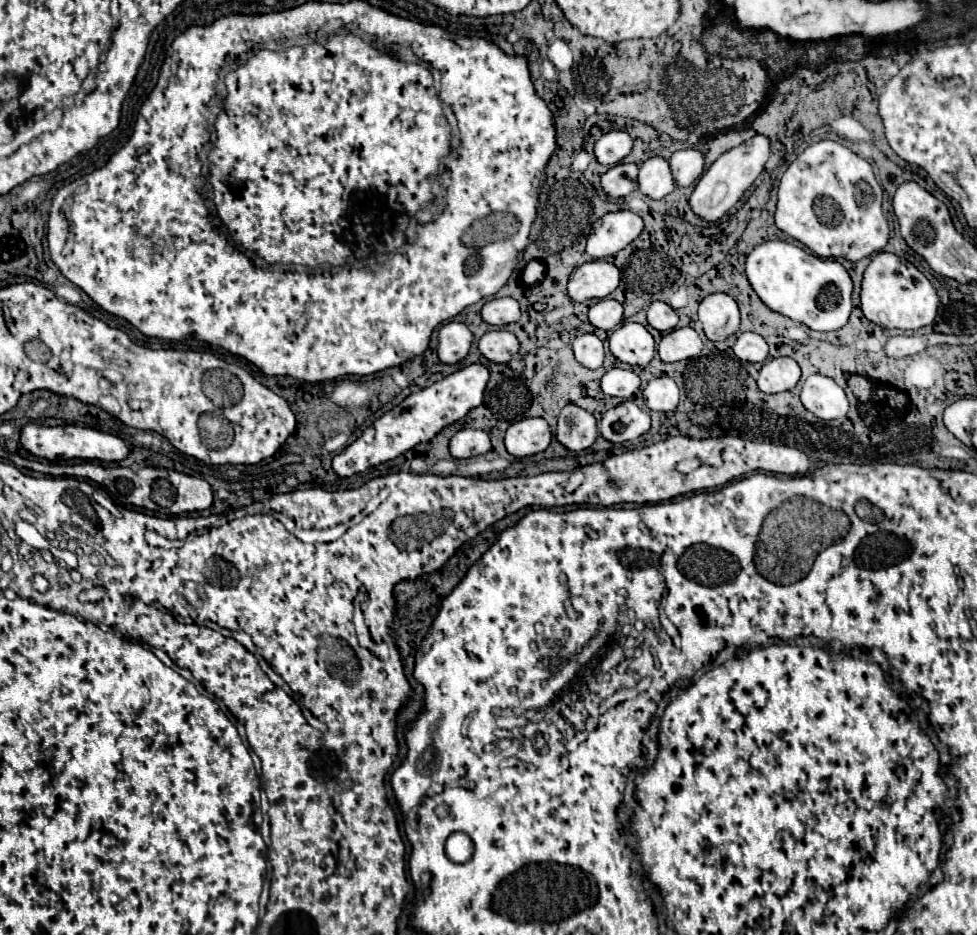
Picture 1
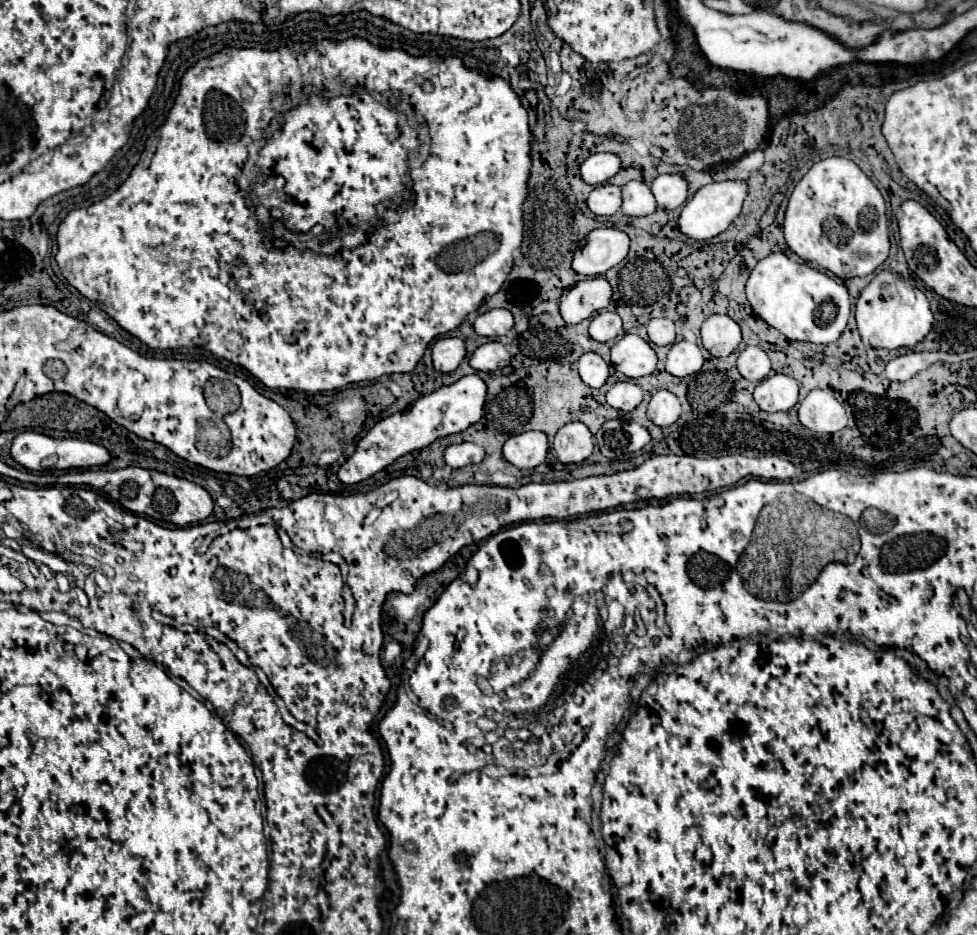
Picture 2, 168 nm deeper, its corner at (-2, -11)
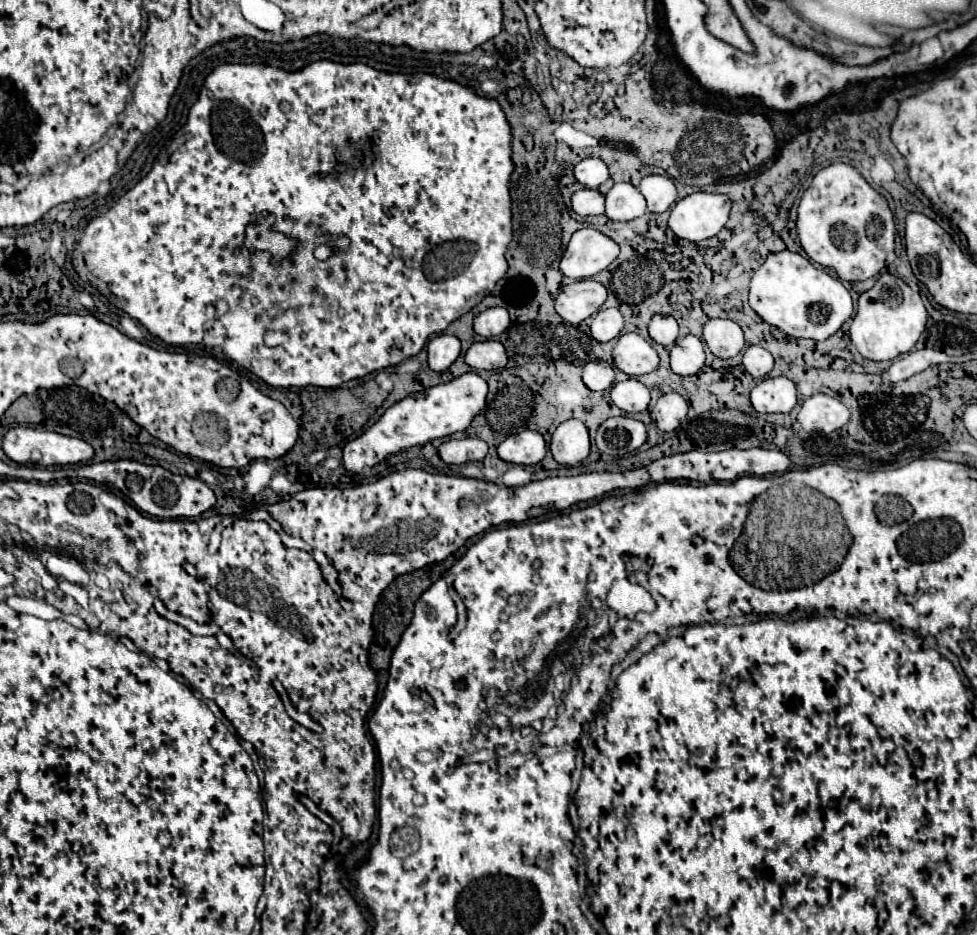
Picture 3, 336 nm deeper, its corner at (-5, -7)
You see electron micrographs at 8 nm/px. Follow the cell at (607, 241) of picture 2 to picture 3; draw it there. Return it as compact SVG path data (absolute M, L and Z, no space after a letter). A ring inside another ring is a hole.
M592 227L578 229L562 259L560 271L570 279L588 279L604 271L618 257L618 245Z

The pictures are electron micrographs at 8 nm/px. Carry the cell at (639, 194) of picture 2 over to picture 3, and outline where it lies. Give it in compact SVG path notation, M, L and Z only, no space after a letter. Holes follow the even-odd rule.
M616 183L606 193L604 215L610 221L632 221L646 213L646 201L632 183Z

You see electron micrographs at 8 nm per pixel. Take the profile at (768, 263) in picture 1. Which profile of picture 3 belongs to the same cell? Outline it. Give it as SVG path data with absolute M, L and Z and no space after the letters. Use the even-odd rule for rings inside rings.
M792 251L772 253L750 281L750 307L770 325L792 337L828 339L852 317L852 297L838 277L816 269L806 257Z

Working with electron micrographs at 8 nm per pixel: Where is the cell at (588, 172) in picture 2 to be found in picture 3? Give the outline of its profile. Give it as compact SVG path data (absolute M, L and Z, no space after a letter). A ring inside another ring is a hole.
M590 157L590 159L584 159L580 161L576 167L574 167L574 177L578 183L582 183L584 187L588 189L598 189L610 175L608 175L608 167L602 159L596 159L596 157Z

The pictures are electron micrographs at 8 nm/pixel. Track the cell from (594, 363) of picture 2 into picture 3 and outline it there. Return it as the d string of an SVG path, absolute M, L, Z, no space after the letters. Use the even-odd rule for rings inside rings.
M588 361L588 365L584 365L582 381L590 391L606 391L614 385L614 369L604 361Z

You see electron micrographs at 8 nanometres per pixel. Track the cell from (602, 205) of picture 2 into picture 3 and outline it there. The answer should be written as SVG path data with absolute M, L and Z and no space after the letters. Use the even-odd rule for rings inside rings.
M580 189L572 195L572 209L580 217L604 215L604 195L596 189Z

